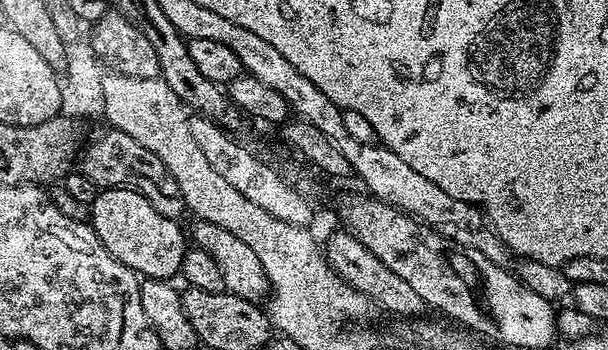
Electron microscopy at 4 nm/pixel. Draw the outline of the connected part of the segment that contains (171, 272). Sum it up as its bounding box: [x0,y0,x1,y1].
[89,188,189,281]

